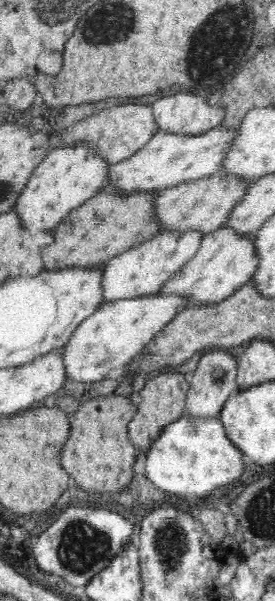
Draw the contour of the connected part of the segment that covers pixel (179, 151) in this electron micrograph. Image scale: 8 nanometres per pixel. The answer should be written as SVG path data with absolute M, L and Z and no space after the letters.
M217 125L200 134L179 134L159 132L144 144L132 157L109 167L108 180L120 186L124 192L132 190L169 188L178 182L195 180L224 169L230 147L237 140L241 126L224 127Z

